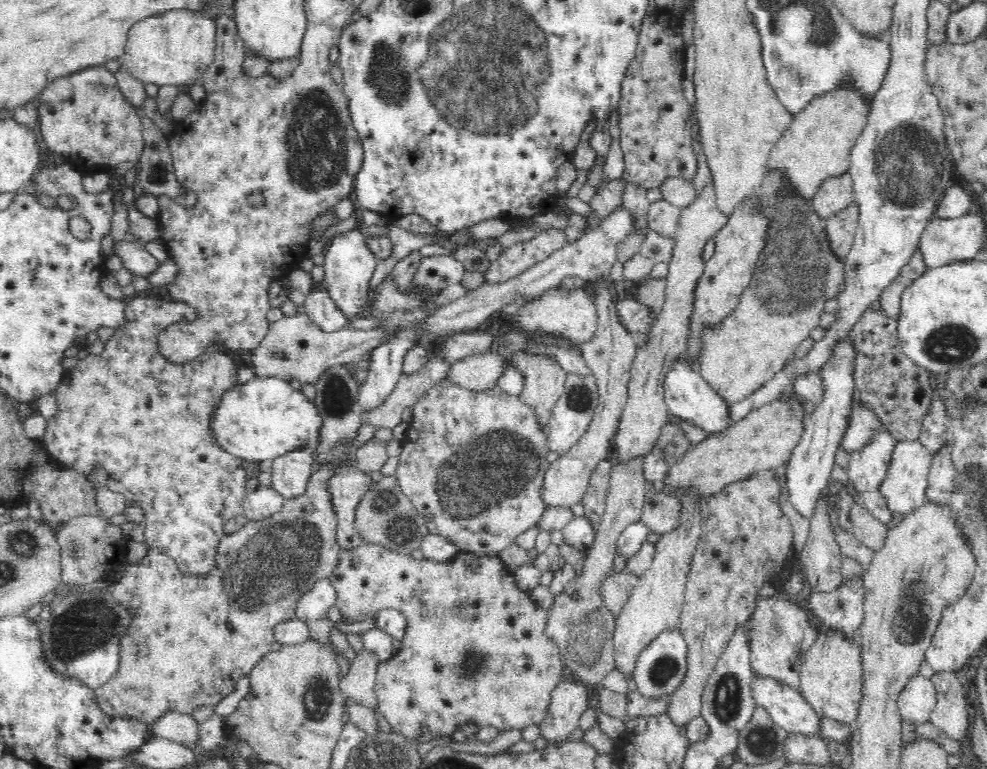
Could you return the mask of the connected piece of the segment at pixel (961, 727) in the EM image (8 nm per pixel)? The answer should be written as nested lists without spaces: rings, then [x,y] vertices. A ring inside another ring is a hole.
[[[936,671],[932,674],[937,690],[937,703],[931,710],[929,720],[940,728],[948,738],[967,741],[971,727],[968,702],[962,685],[954,671]]]

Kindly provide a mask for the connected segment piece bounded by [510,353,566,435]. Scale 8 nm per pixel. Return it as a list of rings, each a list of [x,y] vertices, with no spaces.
[[[510,356],[513,368],[521,376],[518,400],[533,410],[540,430],[547,435],[555,402],[562,394],[566,372],[560,366],[541,358]]]

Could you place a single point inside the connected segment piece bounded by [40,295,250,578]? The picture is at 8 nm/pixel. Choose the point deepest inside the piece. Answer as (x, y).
(147, 421)

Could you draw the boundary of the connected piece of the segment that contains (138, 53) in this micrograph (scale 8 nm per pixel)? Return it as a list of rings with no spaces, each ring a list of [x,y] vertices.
[[[190,10],[171,11],[162,17],[151,17],[134,24],[129,30],[122,60],[134,78],[141,80],[144,84],[156,84],[160,88],[169,84],[176,86],[194,85],[198,83],[199,78],[215,60],[218,44],[216,34],[215,22],[210,18],[205,18],[202,13]]]

